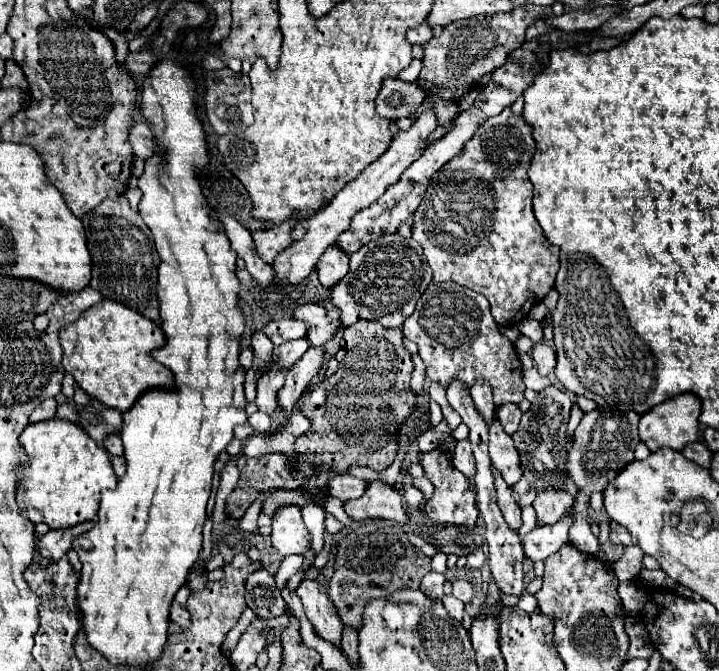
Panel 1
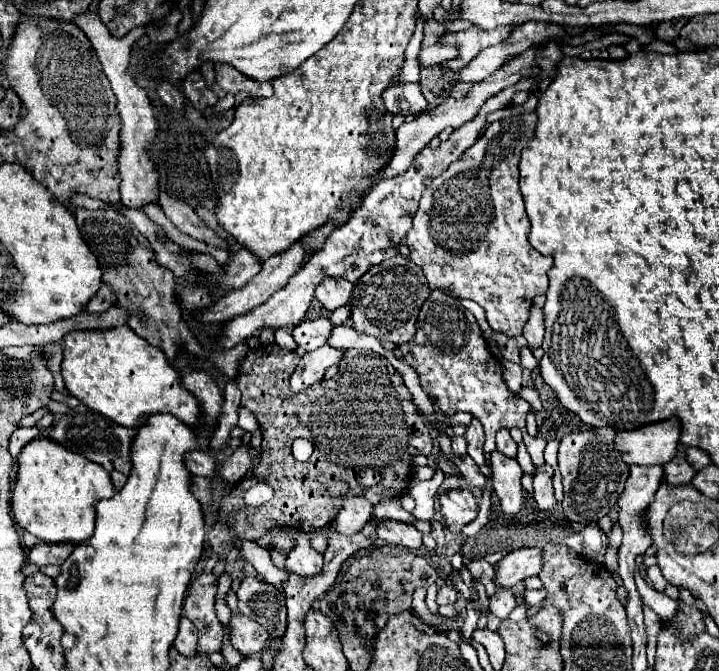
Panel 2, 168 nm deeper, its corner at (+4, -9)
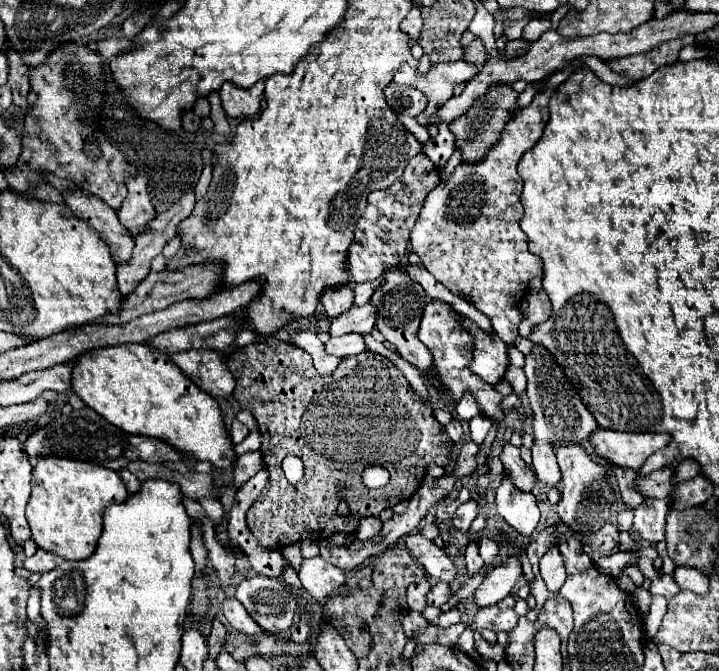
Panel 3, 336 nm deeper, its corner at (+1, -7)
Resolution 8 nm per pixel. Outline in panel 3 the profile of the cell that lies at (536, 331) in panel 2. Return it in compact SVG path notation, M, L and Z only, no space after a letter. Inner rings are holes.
M529 289L527 301L529 301L529 305L527 305L529 317L523 319L521 325L519 325L519 335L521 337L529 337L533 325L543 323L551 317L551 301L547 299L547 293L543 289L541 291L539 289Z

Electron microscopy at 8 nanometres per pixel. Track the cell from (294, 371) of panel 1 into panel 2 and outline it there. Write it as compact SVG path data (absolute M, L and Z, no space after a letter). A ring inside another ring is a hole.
M322 345L320 349L306 353L304 357L300 357L298 367L290 375L290 389L294 393L302 393L308 387L312 387L314 383L322 381L324 371L328 367L336 365L342 355L344 355L342 349L332 349L328 345Z

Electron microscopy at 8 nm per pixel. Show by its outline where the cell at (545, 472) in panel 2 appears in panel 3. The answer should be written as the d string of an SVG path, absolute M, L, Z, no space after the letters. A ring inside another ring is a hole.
M535 345L531 353L525 355L523 371L527 377L527 397L531 405L531 417L533 417L533 447L531 447L533 469L541 483L555 485L561 479L561 471L553 447L563 443L581 443L597 429L597 421L587 411L583 401L575 393L575 387L571 387L565 373L561 371L561 367L555 363L553 355L545 347Z

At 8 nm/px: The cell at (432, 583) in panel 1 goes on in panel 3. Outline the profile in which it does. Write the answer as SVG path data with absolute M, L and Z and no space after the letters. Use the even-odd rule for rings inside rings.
M419 581L419 583L413 583L411 587L407 587L407 599L409 599L409 609L411 611L423 611L427 607L425 603L425 595L427 591L431 589L429 581Z

